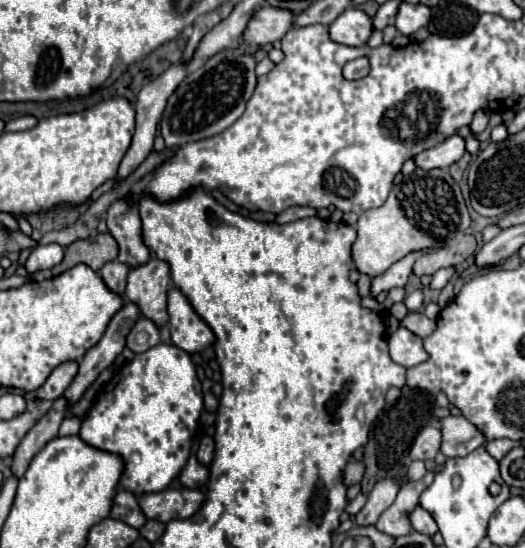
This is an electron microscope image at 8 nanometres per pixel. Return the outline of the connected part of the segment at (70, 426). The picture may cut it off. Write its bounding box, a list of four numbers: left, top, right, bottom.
[60,415,84,437]

